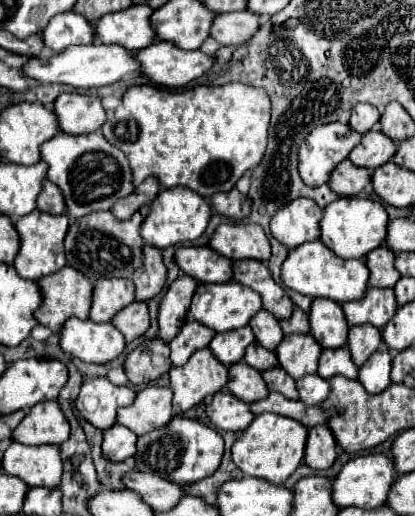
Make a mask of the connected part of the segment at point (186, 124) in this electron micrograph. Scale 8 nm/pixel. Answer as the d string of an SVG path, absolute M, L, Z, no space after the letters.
M229 83L221 87L197 85L185 91L131 87L121 109L103 123L103 137L121 149L133 171L133 185L155 175L163 187L189 187L201 197L233 189L237 179L259 165L267 147L271 103L265 91Z

